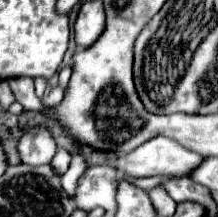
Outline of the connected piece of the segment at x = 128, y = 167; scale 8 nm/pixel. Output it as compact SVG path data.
M160 135L146 141L132 153L116 157L112 165L130 177L164 175L170 179L182 179L188 177L194 169L198 169L202 161L202 155L182 147L180 143L176 143L176 139Z

